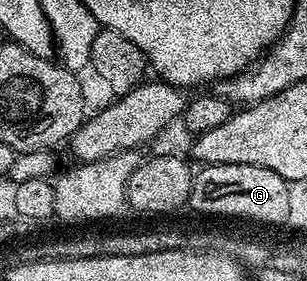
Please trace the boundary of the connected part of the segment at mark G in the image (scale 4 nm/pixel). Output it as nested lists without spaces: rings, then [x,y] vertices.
[[[209,164],[194,173],[189,204],[207,216],[236,216],[259,224],[282,225],[289,214],[289,192],[289,181],[265,166]]]

